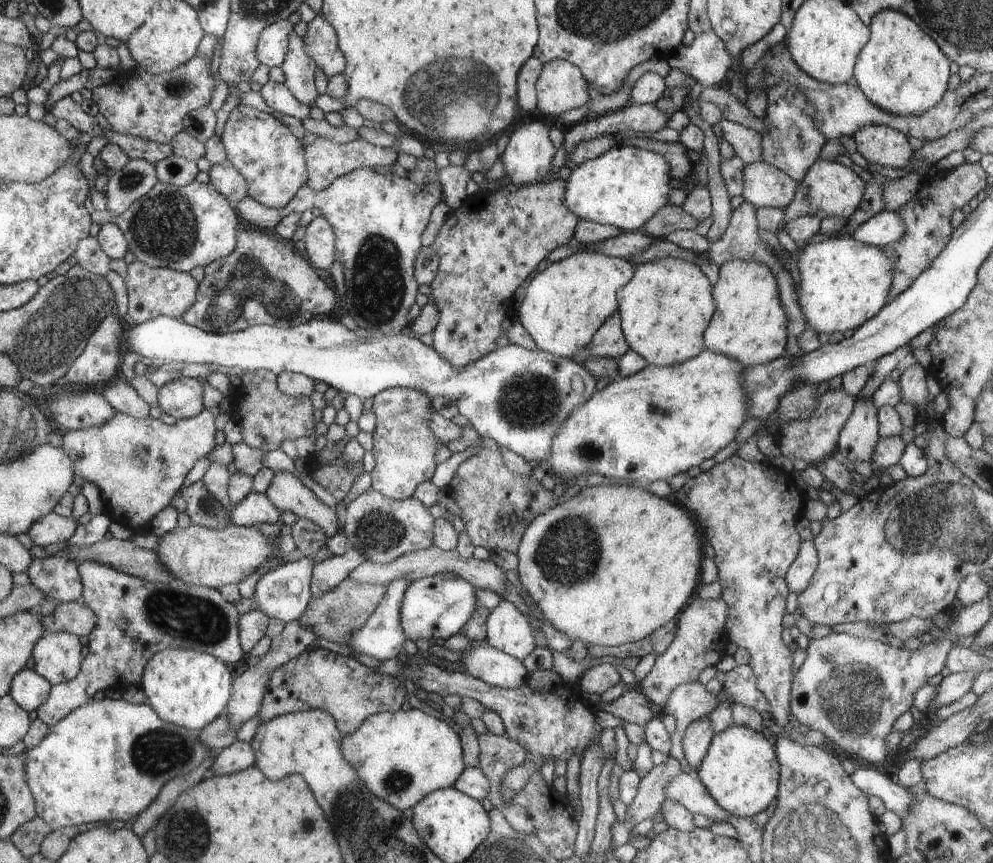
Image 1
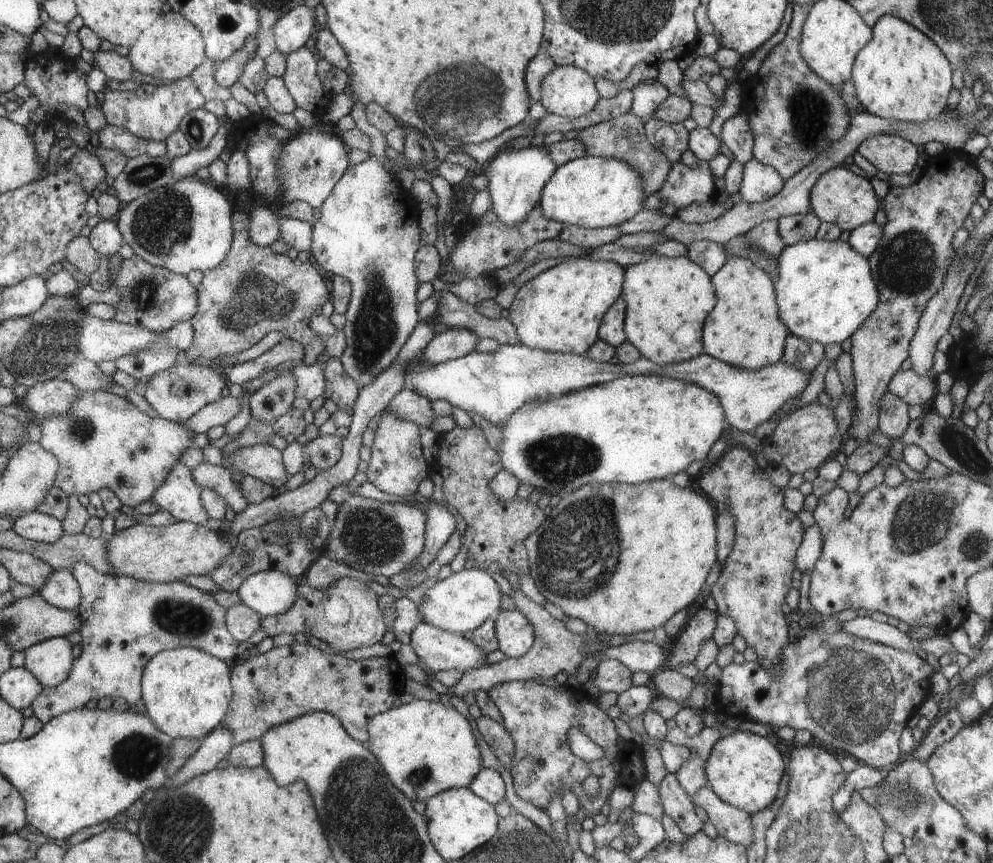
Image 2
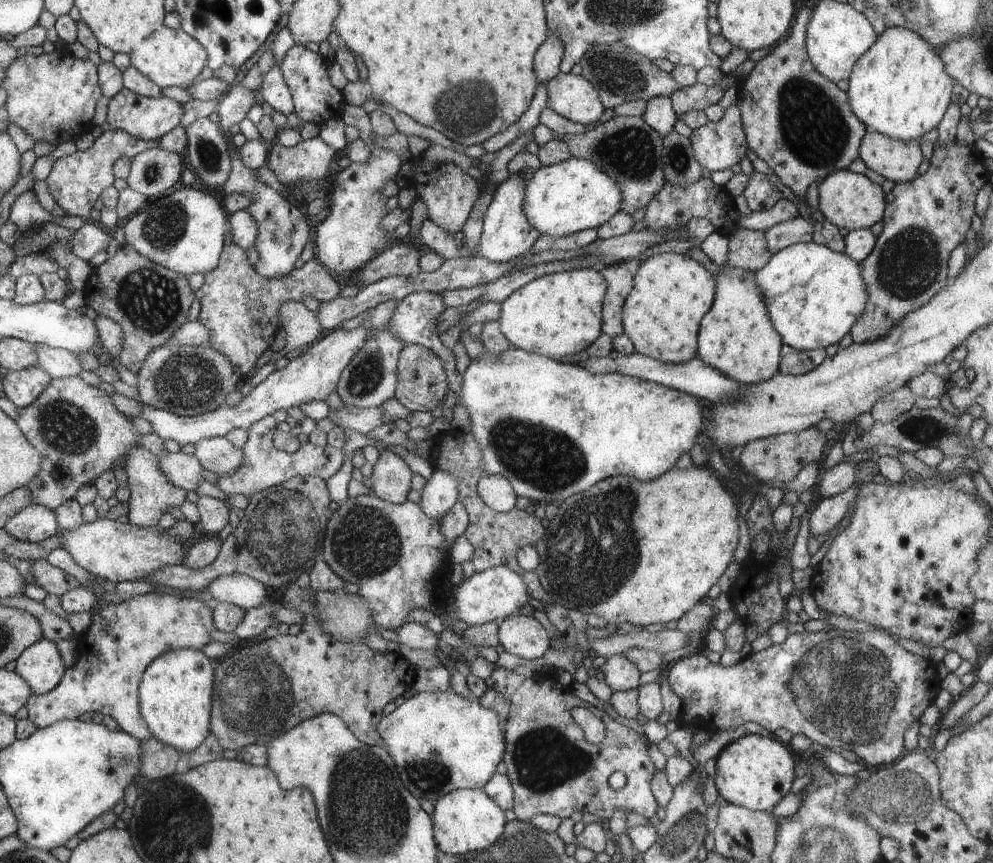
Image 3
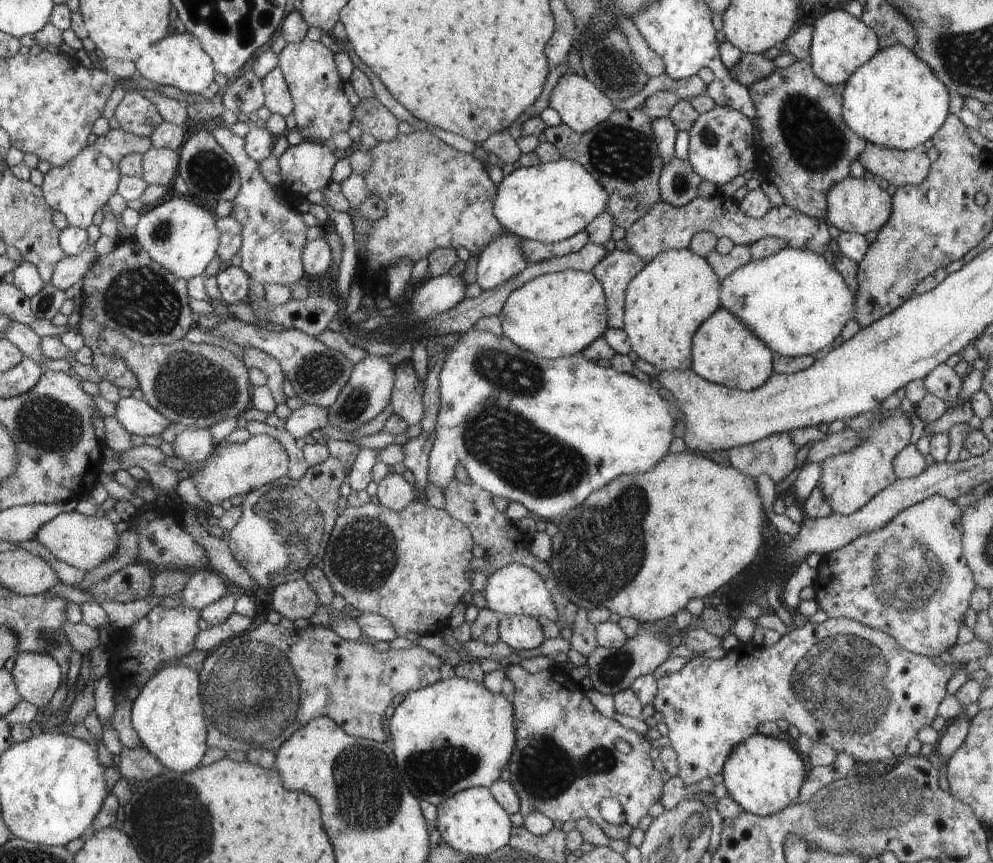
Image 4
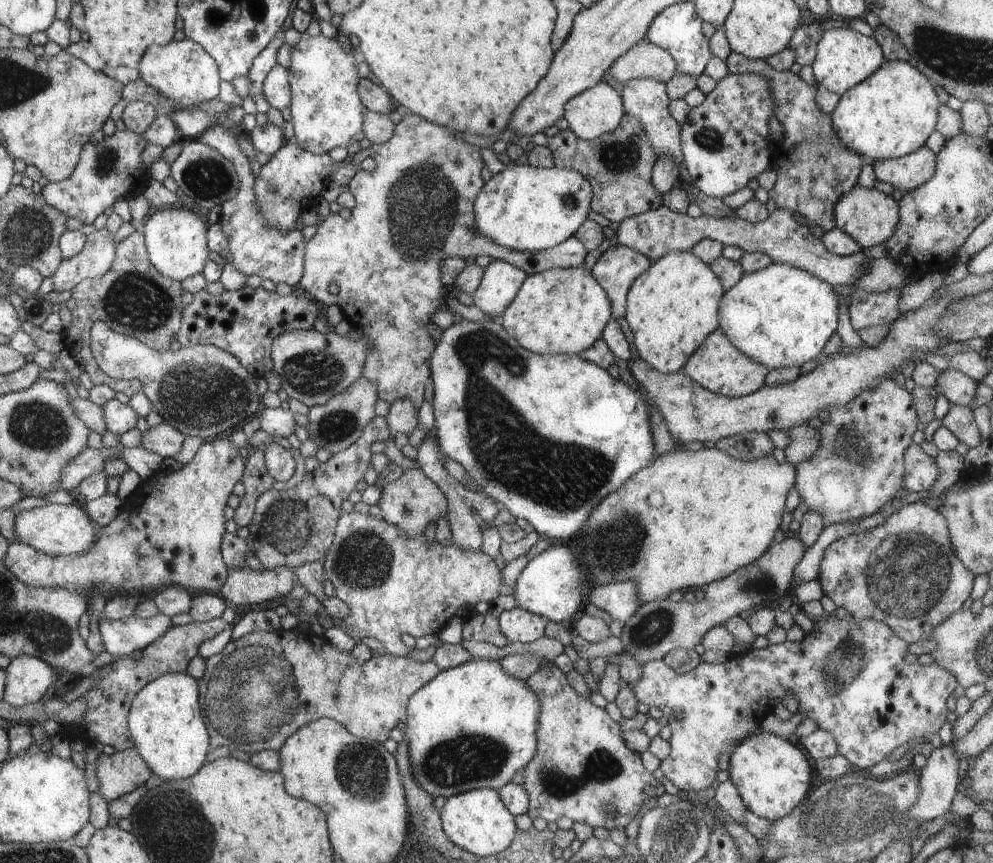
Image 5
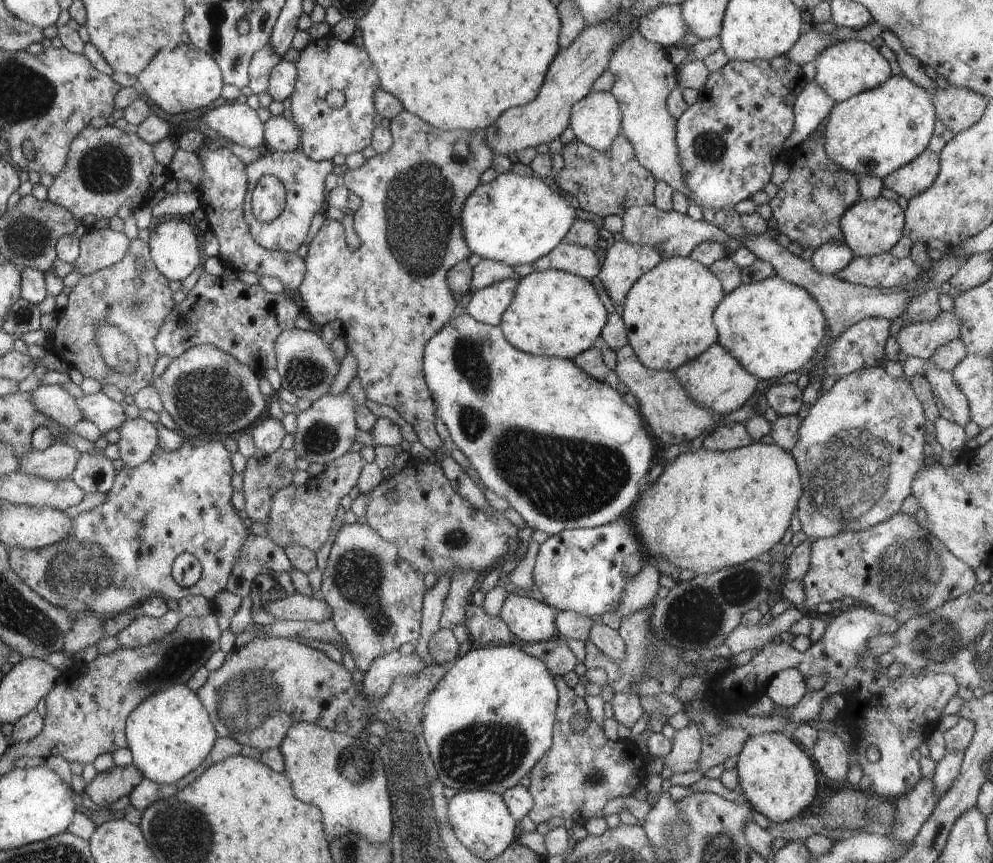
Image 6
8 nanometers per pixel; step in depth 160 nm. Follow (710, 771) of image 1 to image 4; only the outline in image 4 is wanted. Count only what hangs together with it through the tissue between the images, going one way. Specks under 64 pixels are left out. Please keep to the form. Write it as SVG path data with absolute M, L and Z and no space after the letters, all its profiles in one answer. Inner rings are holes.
M756 732L728 755L721 772L730 798L753 815L768 816L794 803L806 778L806 764L784 740Z

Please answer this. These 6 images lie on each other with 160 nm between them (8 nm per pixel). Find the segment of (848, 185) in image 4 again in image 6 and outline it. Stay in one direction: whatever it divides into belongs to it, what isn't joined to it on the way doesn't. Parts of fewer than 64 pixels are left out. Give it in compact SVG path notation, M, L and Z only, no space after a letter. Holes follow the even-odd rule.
M882 196L858 200L856 205L844 212L843 219L840 220L846 246L852 250L854 256L866 256L866 258L890 252L904 236L905 223L905 213L899 204Z

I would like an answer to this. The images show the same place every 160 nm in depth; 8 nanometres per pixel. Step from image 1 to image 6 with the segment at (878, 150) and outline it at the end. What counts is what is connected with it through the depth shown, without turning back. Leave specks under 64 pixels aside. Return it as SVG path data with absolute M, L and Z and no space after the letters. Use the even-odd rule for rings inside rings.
M928 148L910 164L888 174L888 177L883 180L883 186L897 192L900 197L912 200L914 196L922 194L934 184L939 170L939 154L935 154Z

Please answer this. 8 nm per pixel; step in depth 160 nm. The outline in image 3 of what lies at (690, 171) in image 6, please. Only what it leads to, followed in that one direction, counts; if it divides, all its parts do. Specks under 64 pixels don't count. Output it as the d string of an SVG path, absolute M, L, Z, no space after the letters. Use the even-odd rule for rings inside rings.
M730 106L718 122L709 121L694 129L689 140L698 164L710 173L736 166L748 149L740 108Z

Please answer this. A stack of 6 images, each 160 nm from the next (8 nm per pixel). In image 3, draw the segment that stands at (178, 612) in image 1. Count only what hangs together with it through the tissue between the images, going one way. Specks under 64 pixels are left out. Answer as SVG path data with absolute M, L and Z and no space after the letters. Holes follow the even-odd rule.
M56 548L46 556L46 562L60 568L65 574L78 580L83 588L90 588L96 596L92 606L89 630L77 638L78 657L76 664L64 672L63 680L46 694L31 695L26 705L28 719L38 729L48 728L58 720L76 720L86 712L110 715L118 729L138 738L148 740L152 733L144 722L138 700L139 684L143 681L147 668L160 656L182 649L201 651L212 641L210 630L214 628L212 608L196 596L174 596L174 594L138 594L118 604L113 603L110 594L113 584L100 586L94 576L64 549ZM106 594L112 603L106 602Z

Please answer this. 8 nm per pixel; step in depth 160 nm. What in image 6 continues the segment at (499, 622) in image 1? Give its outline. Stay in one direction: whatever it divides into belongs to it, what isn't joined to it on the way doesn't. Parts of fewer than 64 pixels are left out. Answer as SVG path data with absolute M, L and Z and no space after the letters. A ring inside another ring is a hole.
M508 591L499 617L508 625L519 645L551 640L558 635L556 610L534 594Z

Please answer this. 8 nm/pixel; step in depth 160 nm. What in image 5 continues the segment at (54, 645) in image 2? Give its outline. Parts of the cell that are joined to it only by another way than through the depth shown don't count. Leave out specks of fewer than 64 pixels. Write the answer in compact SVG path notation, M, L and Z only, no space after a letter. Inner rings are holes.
M30 655L14 657L5 672L7 686L3 700L12 706L39 701L55 680L51 665Z

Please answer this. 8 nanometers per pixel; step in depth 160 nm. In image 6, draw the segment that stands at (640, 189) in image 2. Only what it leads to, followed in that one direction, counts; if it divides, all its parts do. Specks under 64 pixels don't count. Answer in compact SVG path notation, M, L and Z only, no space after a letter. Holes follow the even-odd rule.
M510 170L468 196L462 206L460 226L471 254L512 267L533 264L563 243L577 220L575 206L573 198L546 184L542 177L520 176Z

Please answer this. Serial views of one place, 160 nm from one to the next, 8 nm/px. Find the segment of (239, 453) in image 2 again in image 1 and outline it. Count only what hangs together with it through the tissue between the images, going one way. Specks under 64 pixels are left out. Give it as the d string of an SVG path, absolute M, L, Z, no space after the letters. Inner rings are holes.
M275 473L265 495L280 512L291 512L299 519L317 524L329 539L343 530L343 518L336 515L342 513L337 511L340 505L325 504L292 473Z

